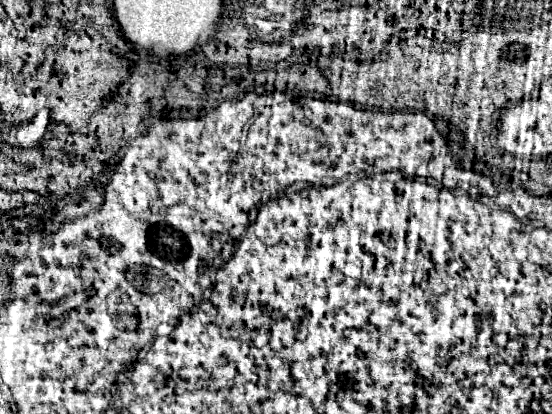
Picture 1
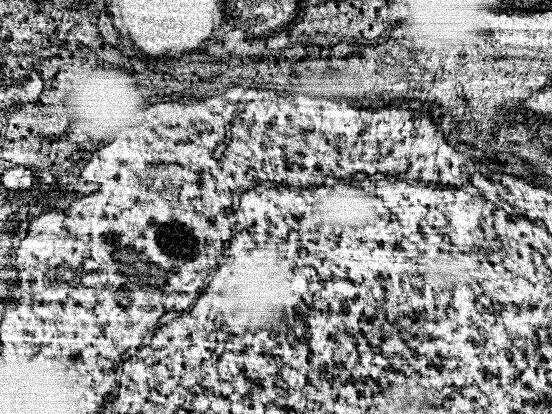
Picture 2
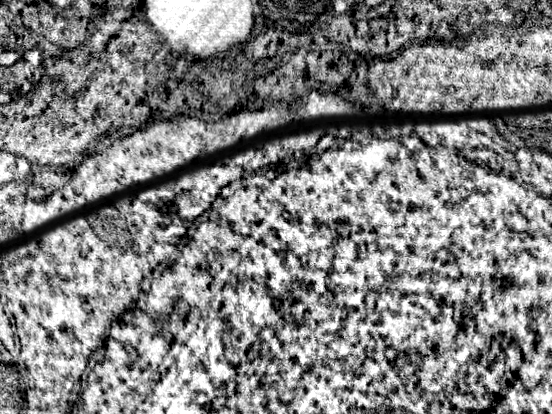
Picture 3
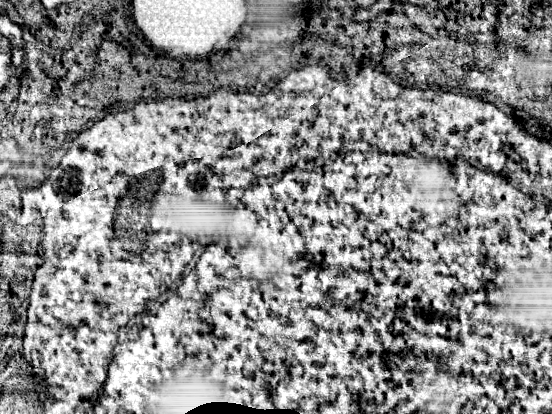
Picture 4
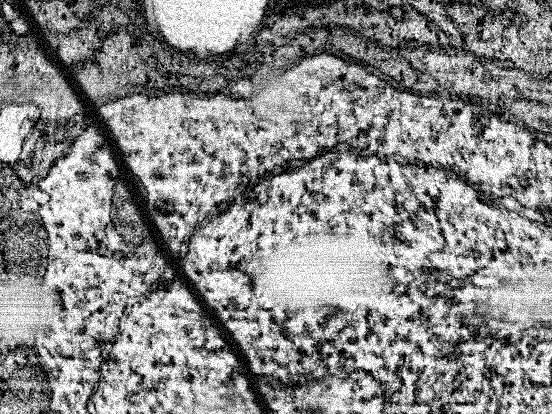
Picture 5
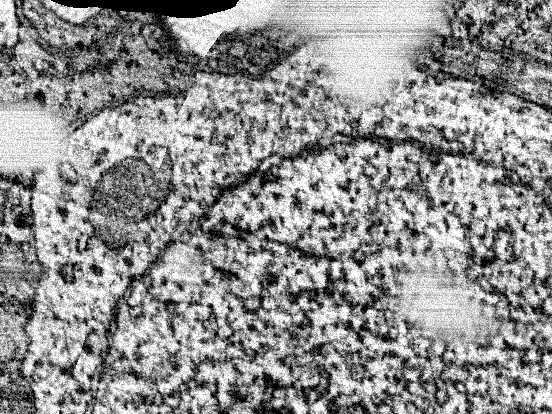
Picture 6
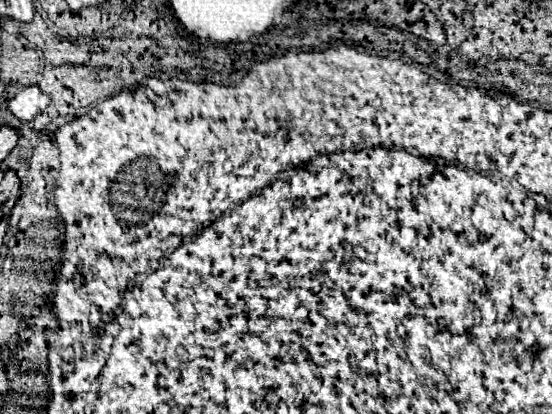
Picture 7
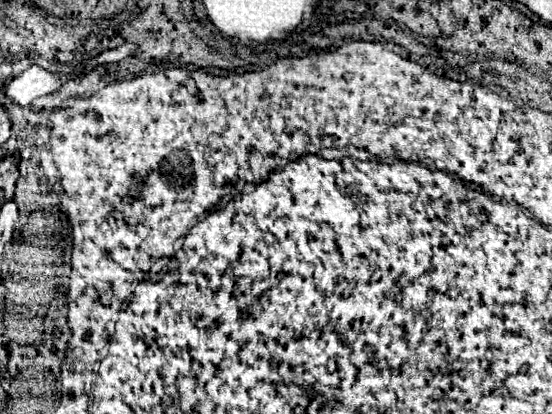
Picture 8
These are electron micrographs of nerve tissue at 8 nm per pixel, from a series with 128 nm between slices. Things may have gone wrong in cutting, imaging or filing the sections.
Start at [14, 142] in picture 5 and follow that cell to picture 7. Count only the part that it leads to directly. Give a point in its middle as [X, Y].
[29, 101]

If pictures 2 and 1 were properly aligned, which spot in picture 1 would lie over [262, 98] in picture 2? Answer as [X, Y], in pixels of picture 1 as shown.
[274, 99]

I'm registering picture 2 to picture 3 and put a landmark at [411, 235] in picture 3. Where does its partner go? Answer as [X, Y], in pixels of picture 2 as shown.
[398, 247]

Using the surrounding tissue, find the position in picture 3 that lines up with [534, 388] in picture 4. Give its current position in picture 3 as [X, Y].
[510, 397]

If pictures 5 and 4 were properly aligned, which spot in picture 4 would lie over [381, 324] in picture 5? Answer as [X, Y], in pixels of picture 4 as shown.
[396, 312]

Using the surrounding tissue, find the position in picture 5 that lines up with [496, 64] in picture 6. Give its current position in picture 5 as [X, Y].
[487, 79]

